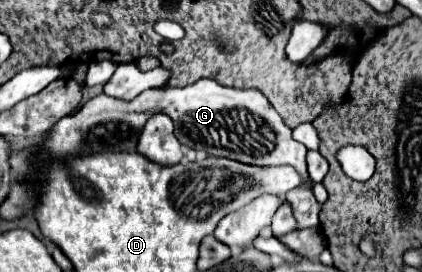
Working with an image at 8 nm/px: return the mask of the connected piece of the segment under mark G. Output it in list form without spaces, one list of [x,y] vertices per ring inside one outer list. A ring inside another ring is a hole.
[[[199,79],[197,83],[183,87],[183,89],[149,89],[137,95],[133,101],[121,101],[121,99],[105,99],[105,95],[97,95],[89,99],[79,111],[75,113],[97,113],[97,107],[101,107],[101,115],[67,115],[63,117],[45,137],[45,149],[47,149],[47,161],[51,159],[69,159],[69,157],[81,157],[91,153],[103,153],[103,151],[135,151],[141,127],[145,121],[163,111],[167,113],[175,123],[175,135],[177,139],[191,147],[191,149],[203,149],[207,155],[227,157],[241,163],[253,163],[253,165],[293,165],[297,173],[303,177],[303,185],[289,191],[285,198],[293,203],[295,219],[299,229],[315,227],[319,225],[319,209],[321,203],[315,199],[313,189],[309,185],[309,173],[307,173],[307,147],[299,145],[291,137],[291,129],[287,123],[275,113],[273,105],[259,93],[259,89],[235,89],[227,85],[219,85],[211,79]]]

